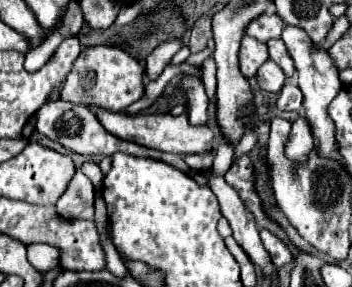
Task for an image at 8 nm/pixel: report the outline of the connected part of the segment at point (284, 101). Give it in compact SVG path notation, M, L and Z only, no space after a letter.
M287 81L277 97L275 107L279 111L299 111L301 103L303 103L303 95L301 95L299 87L295 85L295 81Z

